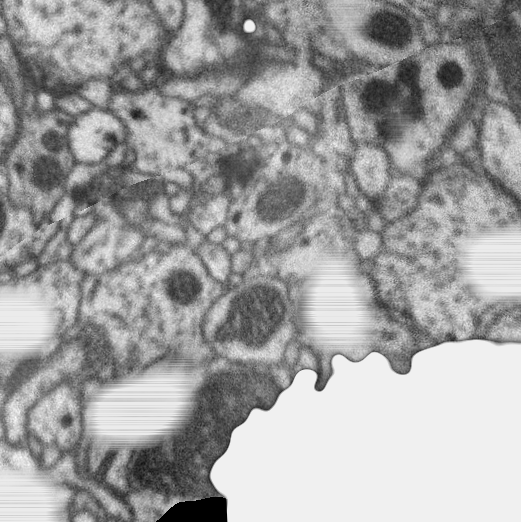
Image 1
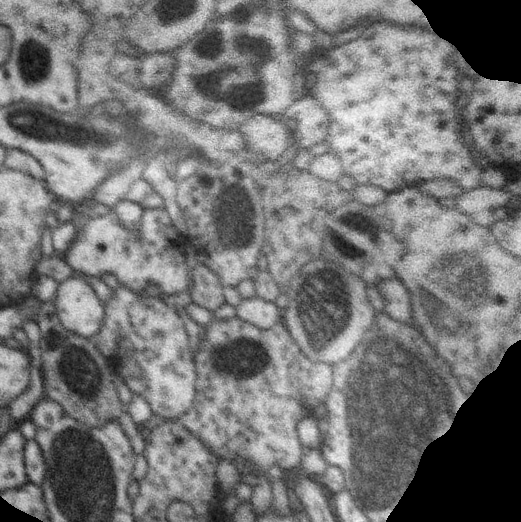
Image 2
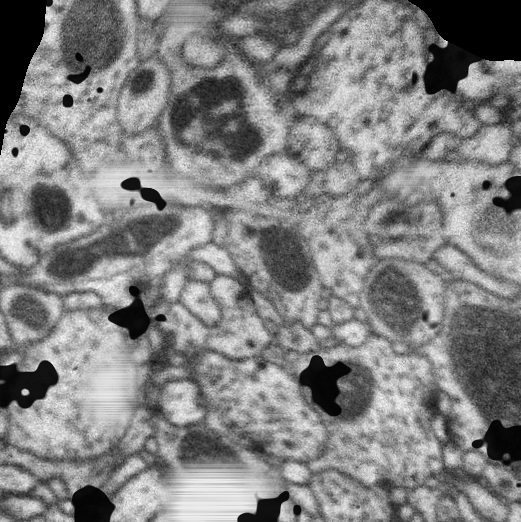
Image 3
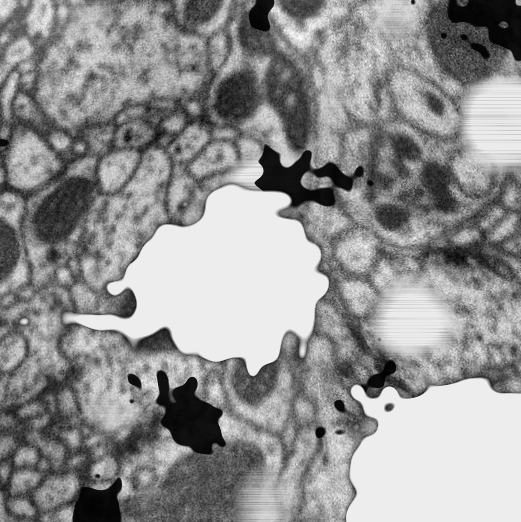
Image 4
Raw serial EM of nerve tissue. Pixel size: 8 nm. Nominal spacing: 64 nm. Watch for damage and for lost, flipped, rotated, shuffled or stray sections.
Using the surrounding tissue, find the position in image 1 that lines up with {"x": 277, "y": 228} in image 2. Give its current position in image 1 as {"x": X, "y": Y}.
{"x": 293, "y": 241}

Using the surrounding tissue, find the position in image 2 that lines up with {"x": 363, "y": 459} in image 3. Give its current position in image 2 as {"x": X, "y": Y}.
{"x": 210, "y": 429}

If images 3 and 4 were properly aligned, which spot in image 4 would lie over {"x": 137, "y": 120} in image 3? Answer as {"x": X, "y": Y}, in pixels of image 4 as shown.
{"x": 392, "y": 93}

